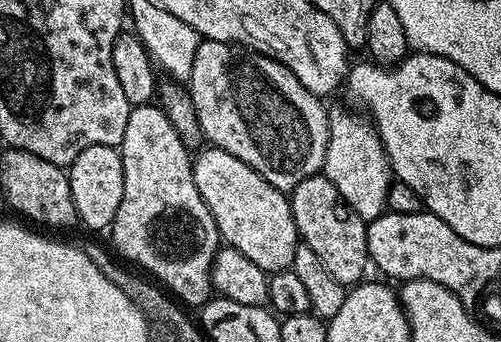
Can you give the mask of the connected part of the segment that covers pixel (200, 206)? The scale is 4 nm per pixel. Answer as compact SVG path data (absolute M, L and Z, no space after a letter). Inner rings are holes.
M149 104L131 107L125 136L118 149L122 160L124 187L122 188L122 204L118 204L116 219L112 221L110 227L113 242L111 245L114 247L115 253L125 263L149 270L153 274L149 275L169 295L179 299L185 307L199 308L203 306L214 294L212 261L216 251L222 245L222 239L210 208L206 208L206 200L202 200L202 196L198 192L198 184L194 184L194 172L192 171L194 158L189 147L182 144L178 132L174 132L174 124L170 124L170 120L159 105Z

